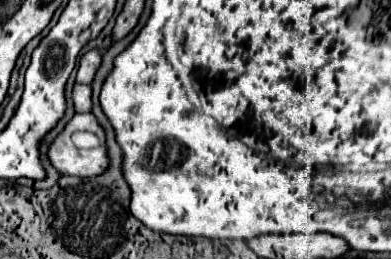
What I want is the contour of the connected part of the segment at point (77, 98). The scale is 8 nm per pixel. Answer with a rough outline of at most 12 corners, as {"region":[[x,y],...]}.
{"region":[[76,84],[76,112],[92,110],[92,88]]}

